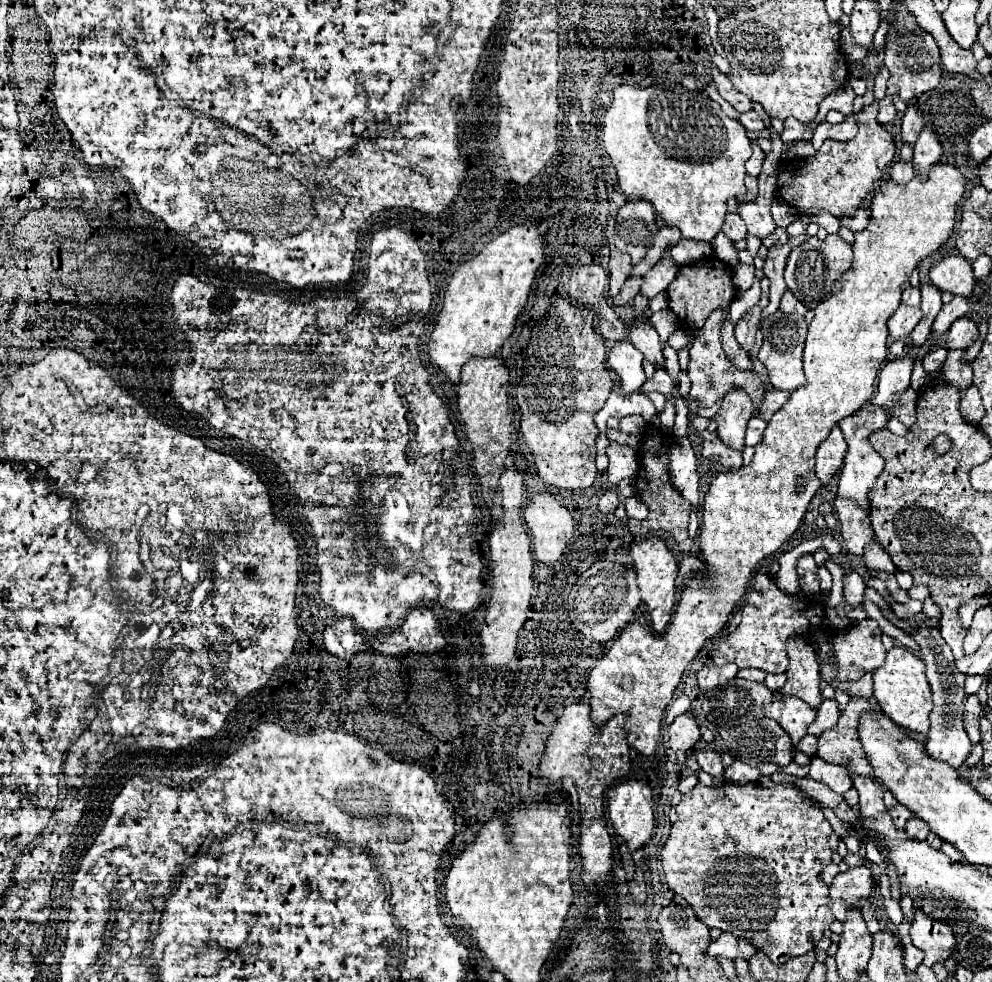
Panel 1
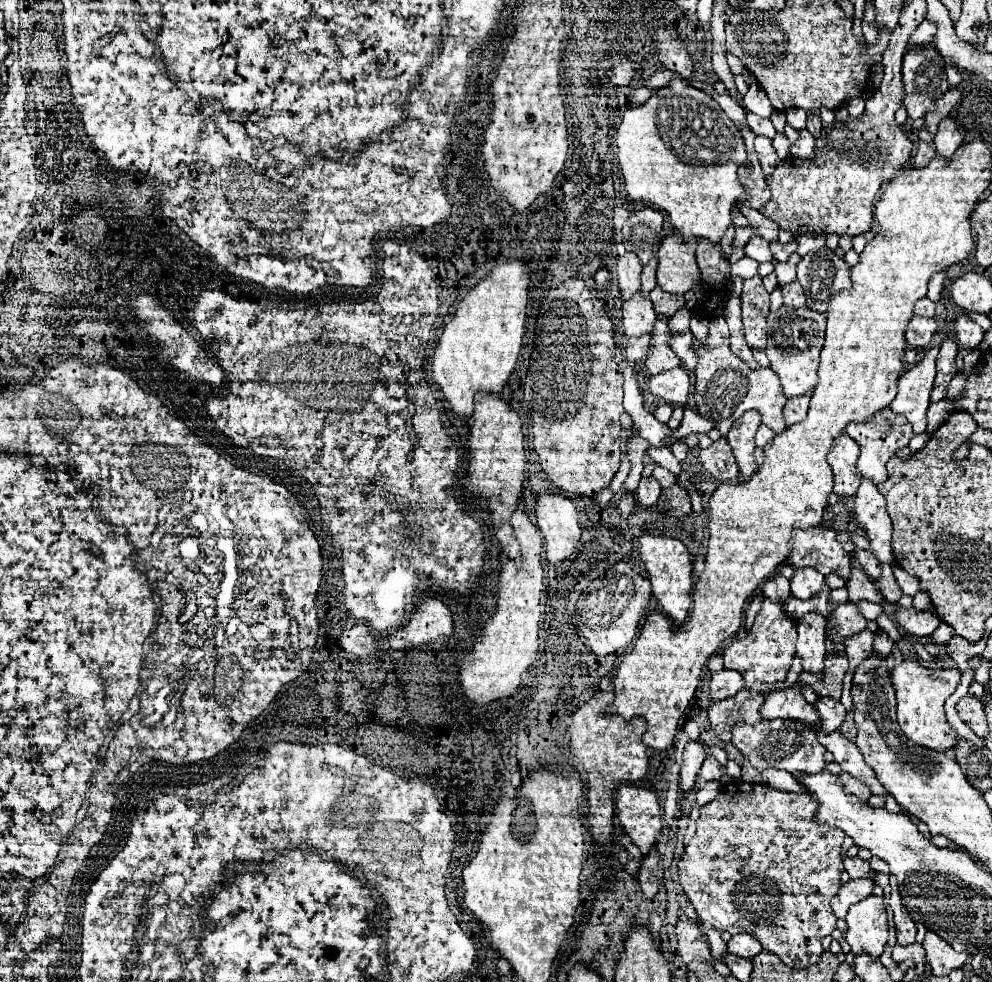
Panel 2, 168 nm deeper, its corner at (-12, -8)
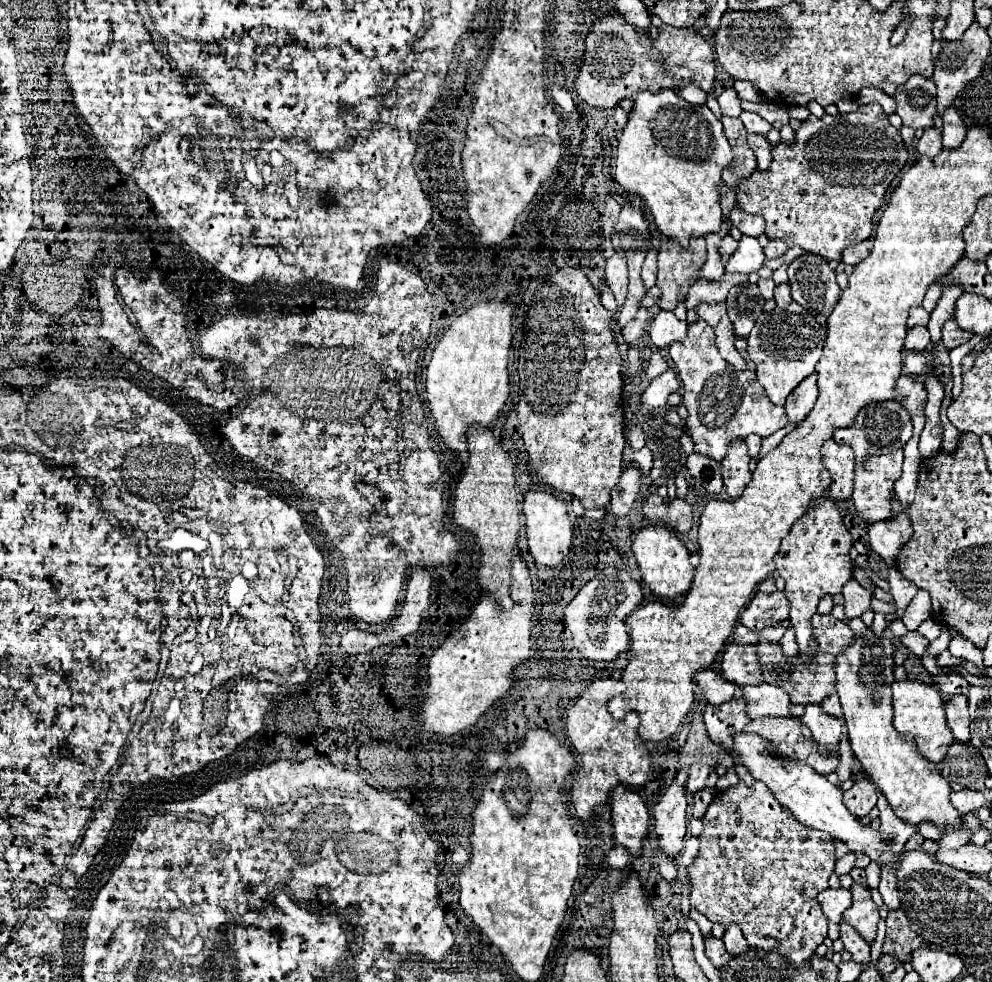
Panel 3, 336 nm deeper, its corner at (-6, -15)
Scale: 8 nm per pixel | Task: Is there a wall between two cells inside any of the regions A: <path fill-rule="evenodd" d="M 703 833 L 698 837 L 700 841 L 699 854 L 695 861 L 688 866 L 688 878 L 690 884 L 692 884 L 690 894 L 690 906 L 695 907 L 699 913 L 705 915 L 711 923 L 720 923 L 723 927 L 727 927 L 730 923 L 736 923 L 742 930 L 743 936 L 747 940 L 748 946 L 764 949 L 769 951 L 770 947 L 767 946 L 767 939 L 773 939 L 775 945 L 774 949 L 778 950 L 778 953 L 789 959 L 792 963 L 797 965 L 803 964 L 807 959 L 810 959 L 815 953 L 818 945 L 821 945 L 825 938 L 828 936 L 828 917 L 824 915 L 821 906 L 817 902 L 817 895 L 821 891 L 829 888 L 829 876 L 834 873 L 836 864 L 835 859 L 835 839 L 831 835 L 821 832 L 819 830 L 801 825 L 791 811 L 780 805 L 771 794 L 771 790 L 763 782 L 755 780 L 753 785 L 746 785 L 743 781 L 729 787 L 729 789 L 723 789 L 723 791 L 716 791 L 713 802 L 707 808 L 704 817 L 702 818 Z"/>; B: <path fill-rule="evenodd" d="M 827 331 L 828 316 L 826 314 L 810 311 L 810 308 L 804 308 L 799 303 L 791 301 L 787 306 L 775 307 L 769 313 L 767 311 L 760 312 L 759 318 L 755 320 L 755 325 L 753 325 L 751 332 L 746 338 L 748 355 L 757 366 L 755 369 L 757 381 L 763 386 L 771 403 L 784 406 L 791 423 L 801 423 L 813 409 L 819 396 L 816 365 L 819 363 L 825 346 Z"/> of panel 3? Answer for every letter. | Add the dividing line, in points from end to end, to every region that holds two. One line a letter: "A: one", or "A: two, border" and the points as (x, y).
A: one
B: two, border (815, 370), (786, 397), (784, 405)

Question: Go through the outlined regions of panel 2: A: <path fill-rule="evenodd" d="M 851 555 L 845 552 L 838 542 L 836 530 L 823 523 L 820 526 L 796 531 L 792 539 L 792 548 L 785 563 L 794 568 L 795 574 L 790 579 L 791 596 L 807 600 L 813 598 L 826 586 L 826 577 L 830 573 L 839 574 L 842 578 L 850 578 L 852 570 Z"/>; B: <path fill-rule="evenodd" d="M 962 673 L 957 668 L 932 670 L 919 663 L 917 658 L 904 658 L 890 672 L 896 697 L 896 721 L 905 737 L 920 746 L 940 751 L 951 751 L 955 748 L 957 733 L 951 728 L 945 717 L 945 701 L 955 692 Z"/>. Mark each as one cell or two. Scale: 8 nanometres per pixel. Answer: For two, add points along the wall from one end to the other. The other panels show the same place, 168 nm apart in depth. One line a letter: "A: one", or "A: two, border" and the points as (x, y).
A: two, border (794, 568), (811, 565), (816, 567), (825, 577)
B: one

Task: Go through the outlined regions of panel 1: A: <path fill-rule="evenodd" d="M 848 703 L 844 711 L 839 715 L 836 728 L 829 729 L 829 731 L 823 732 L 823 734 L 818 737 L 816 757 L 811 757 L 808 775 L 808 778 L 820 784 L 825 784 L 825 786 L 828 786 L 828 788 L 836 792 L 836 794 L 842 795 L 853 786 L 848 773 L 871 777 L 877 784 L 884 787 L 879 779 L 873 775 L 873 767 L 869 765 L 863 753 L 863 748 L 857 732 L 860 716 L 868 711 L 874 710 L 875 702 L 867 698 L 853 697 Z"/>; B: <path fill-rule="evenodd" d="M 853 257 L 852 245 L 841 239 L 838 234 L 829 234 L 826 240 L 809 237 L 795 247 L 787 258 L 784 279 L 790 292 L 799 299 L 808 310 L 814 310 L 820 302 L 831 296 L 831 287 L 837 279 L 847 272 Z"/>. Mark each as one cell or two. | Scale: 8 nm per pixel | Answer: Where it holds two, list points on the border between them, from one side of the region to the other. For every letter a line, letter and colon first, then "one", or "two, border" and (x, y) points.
A: two, border (816, 757), (818, 756), (832, 763), (842, 764), (848, 772)
B: one

